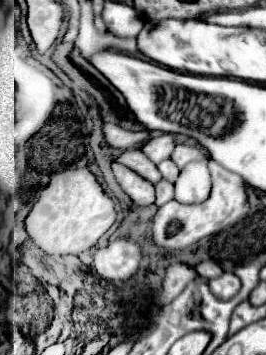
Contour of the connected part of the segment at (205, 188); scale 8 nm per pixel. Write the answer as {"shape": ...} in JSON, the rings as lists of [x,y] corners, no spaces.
{"shape":[[[192,162],[182,168],[176,180],[176,200],[182,204],[198,204],[210,196],[208,162]]]}

